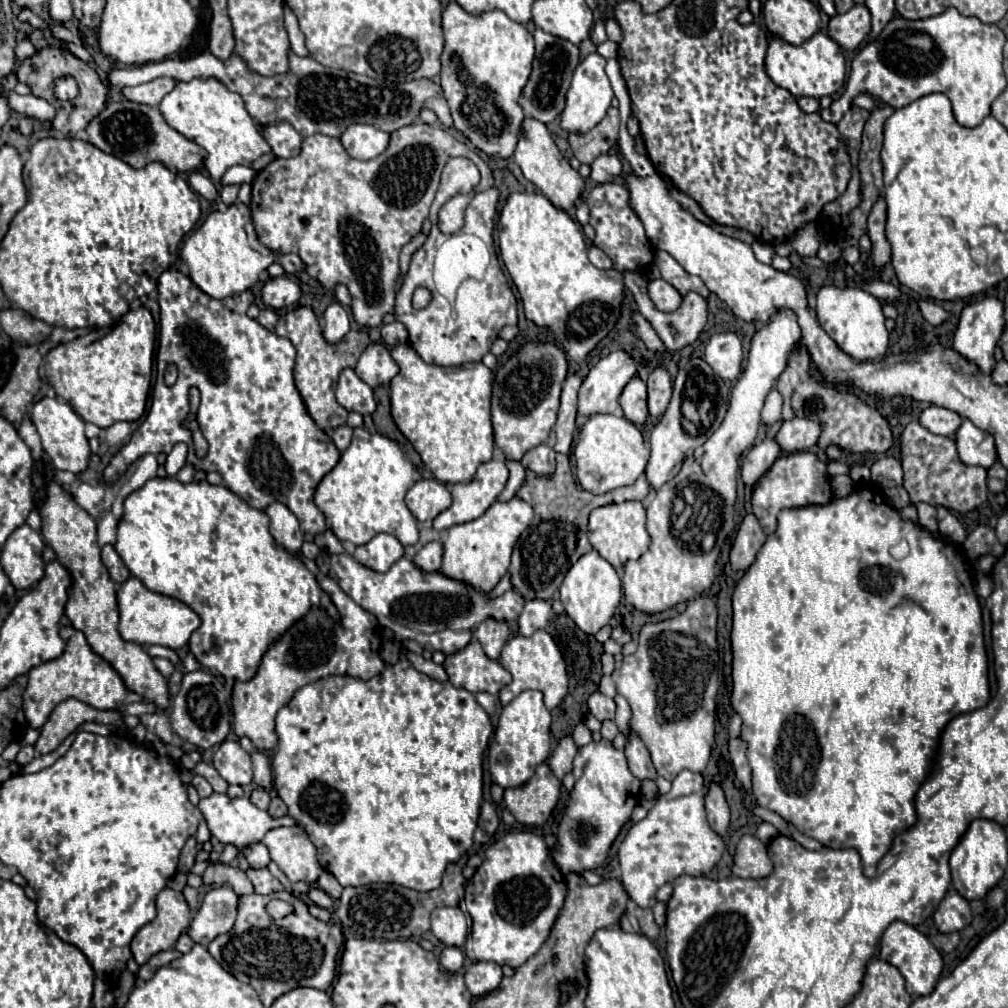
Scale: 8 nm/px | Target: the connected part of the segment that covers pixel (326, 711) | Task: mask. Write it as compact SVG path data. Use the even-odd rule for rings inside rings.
M407 658L387 666L371 680L353 680L345 676L331 676L297 690L293 700L277 714L279 742L273 758L274 787L278 796L287 804L289 816L309 834L317 848L321 866L331 872L341 886L361 886L371 882L401 884L411 890L429 892L441 886L447 864L457 862L473 844L473 832L477 828L479 808L483 800L483 752L494 733L487 712L477 704L475 696L463 688L455 688L451 682L437 682L413 668Z

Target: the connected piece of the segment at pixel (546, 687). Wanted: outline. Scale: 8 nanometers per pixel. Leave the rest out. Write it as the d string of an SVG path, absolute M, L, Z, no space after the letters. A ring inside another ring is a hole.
M537 630L533 636L523 638L523 636L515 636L511 638L499 658L501 666L507 668L513 676L513 680L501 688L499 692L499 702L501 706L507 706L515 696L519 696L525 690L539 690L543 692L545 698L545 706L547 710L553 710L561 704L563 696L567 694L567 668L565 668L565 660L555 644L555 640L545 632L545 630Z

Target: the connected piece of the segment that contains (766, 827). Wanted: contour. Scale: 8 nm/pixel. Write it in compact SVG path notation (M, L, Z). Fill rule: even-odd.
M761 822L759 824L759 828L757 828L757 838L763 842L763 844L769 844L773 838L777 838L777 828L775 826L771 826L771 824L767 824L767 822Z

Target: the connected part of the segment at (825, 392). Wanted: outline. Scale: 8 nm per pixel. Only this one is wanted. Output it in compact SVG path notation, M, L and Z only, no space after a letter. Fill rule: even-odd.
M797 350L791 354L789 364L785 368L785 376L793 384L793 400L791 408L795 410L795 416L809 418L825 424L825 432L821 434L819 448L827 448L829 444L837 444L839 448L851 452L851 454L883 454L891 448L893 436L887 420L871 406L863 404L859 398L855 398L849 392L835 390L833 386L825 386L819 380L815 380L809 374L809 356L805 350Z

